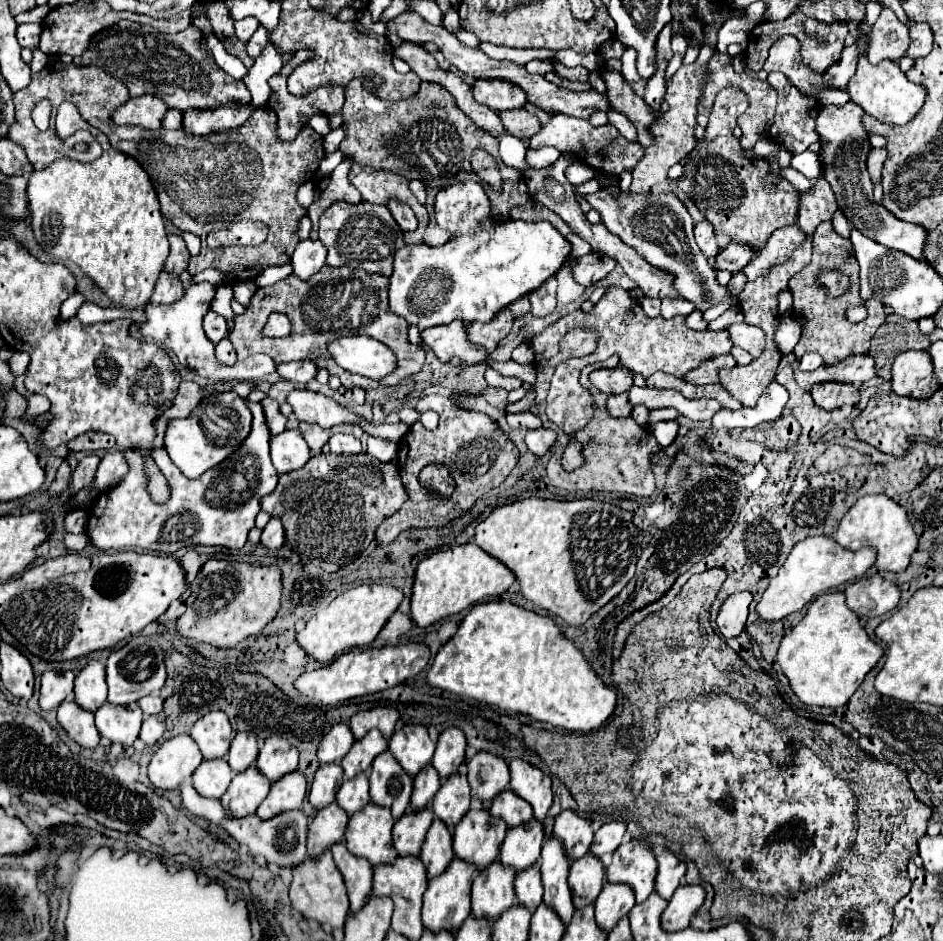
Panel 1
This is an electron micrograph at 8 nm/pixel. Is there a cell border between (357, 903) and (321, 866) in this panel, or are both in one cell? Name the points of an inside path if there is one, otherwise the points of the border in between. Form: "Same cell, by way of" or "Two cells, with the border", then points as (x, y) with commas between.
Two cells, with the border (330, 848), (334, 861), (336, 862), (336, 865), (338, 866), (340, 873), (342, 873), (344, 883), (347, 887), (347, 894), (349, 897), (351, 912)

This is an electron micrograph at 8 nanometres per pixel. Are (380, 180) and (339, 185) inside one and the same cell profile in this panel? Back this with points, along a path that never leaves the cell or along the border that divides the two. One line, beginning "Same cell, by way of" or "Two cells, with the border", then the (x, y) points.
Two cells, with the border (355, 162), (349, 174), (349, 180), (354, 184), (354, 187), (356, 187), (356, 189), (360, 191), (363, 200)

